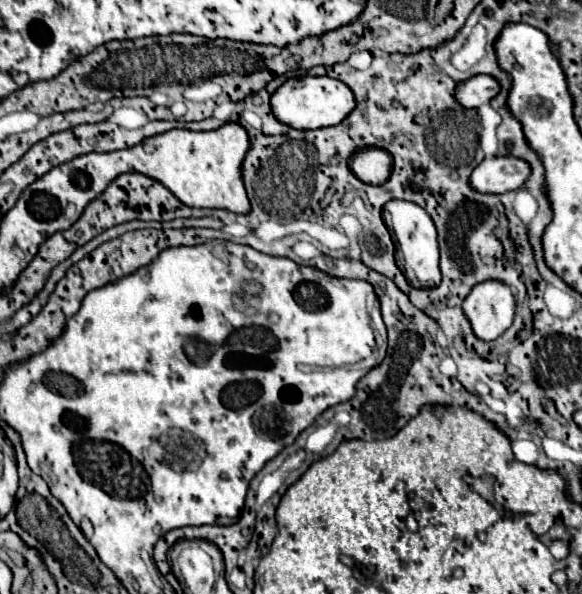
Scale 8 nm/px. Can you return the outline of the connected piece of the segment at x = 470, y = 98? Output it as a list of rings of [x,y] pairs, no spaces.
[[[473,76],[457,86],[455,98],[465,108],[479,108],[489,104],[501,90],[501,84],[493,76]]]

